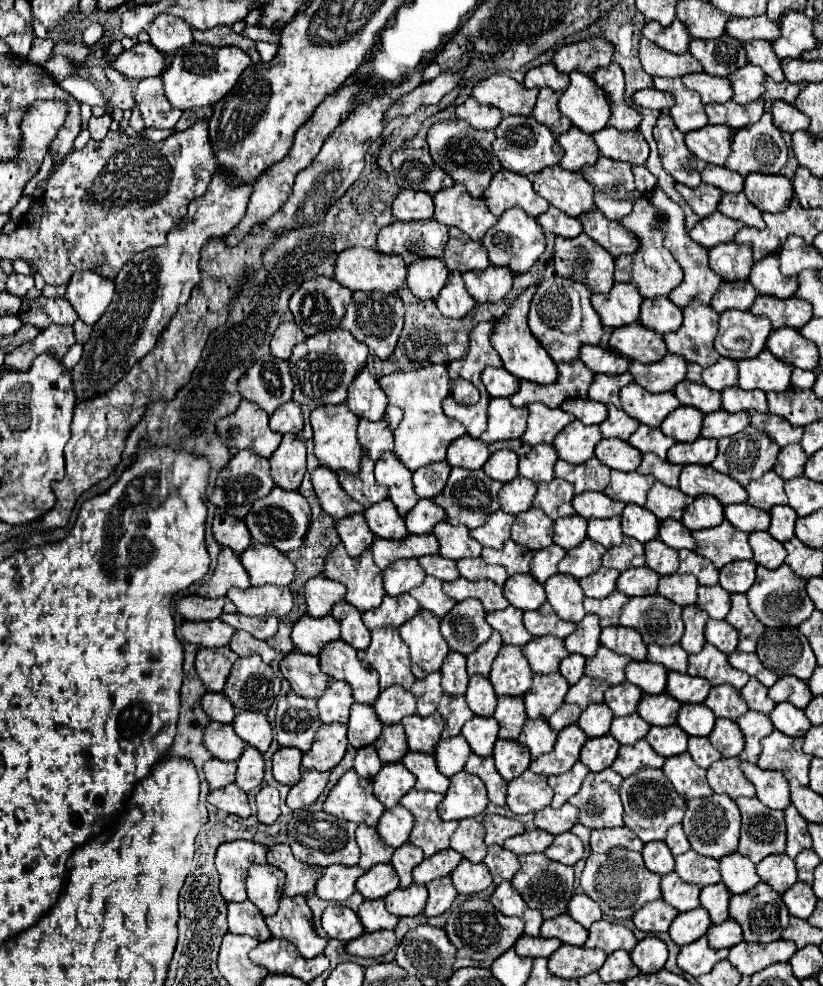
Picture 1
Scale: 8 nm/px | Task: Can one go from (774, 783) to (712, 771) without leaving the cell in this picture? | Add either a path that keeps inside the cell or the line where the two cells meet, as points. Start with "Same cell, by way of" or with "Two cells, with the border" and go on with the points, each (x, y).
Two cells, with the border (740, 761), (740, 767), (743, 771), (743, 774), (745, 774), (746, 779), (749, 779), (753, 783), (753, 786), (755, 787), (756, 797)

